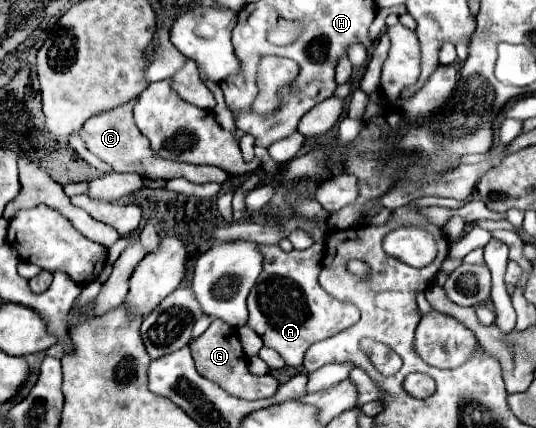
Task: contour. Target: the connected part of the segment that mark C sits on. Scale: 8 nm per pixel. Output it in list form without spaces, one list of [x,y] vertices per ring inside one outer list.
[[[130,100],[118,108],[112,108],[100,116],[90,118],[80,130],[80,138],[86,142],[86,148],[118,172],[144,170],[152,178],[164,178],[164,180],[186,178],[186,180],[196,182],[196,184],[206,182],[206,166],[192,166],[192,164],[184,164],[184,162],[176,162],[176,160],[162,160],[152,152],[150,142],[140,134],[140,130],[134,124],[134,118],[132,118],[134,104],[136,104],[136,100]]]

